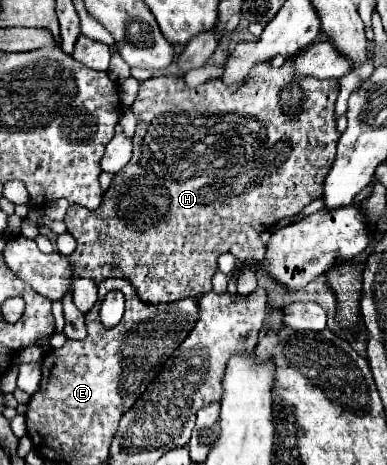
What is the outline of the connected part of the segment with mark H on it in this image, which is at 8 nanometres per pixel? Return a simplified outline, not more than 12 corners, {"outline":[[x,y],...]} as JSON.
{"outline":[[337,79],[141,81],[75,277],[201,297],[323,195]]}

